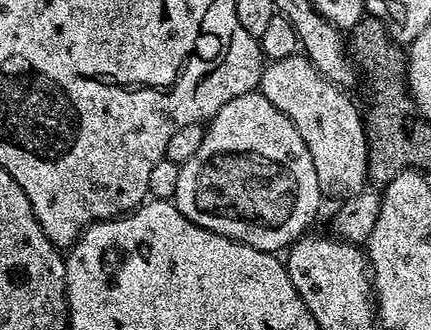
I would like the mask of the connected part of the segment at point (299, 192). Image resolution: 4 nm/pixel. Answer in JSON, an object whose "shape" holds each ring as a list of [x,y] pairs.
{"shape":[[[255,90],[240,94],[240,98],[232,98],[232,102],[225,104],[209,121],[204,143],[196,152],[196,158],[181,165],[173,203],[178,205],[184,218],[196,222],[196,226],[204,230],[212,230],[229,240],[239,240],[256,250],[278,254],[289,249],[309,229],[306,227],[313,222],[324,197],[312,154],[300,130],[268,98]]]}

